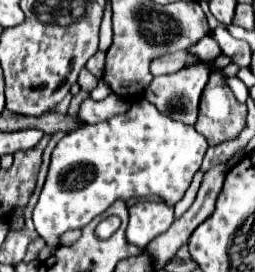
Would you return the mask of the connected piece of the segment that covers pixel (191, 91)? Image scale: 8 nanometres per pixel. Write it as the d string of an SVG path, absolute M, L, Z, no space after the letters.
M200 62L178 70L176 74L158 76L152 80L144 98L156 104L160 112L168 112L168 116L184 120L184 124L194 124L200 94L208 82L208 74L208 64Z

